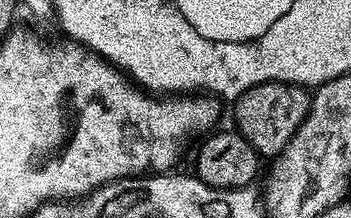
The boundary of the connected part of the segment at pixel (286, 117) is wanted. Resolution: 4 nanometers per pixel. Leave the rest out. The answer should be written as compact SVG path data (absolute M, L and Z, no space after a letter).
M271 80L265 84L256 84L250 90L246 90L234 101L236 107L235 131L239 132L250 146L262 158L275 158L280 151L294 138L298 126L308 113L310 92L307 87L298 84L287 84L281 80Z

